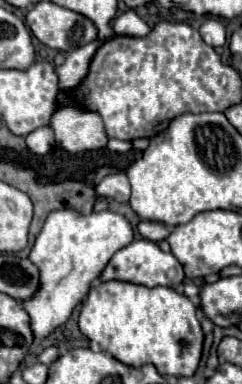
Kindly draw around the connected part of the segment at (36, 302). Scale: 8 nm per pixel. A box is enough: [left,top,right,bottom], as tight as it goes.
[22,209,132,339]

